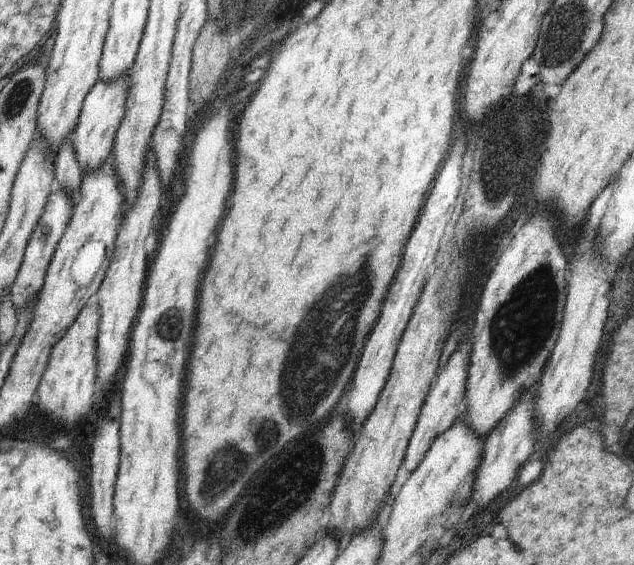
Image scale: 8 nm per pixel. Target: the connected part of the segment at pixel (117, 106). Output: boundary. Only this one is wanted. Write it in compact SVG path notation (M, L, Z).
M126 75L111 81L97 80L97 83L87 93L74 132L72 133L73 153L84 173L91 173L110 162L117 128L125 115L127 103L128 78Z

